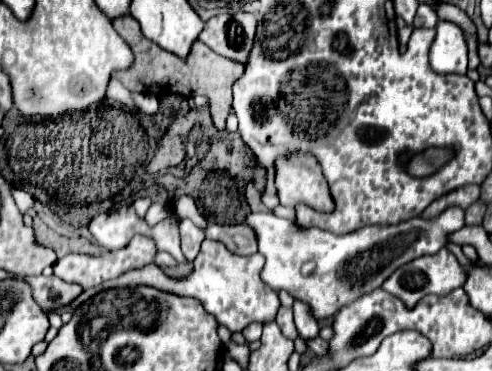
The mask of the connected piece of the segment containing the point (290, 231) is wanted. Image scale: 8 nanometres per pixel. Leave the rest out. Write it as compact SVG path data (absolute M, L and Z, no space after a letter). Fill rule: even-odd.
M447 208L435 220L411 218L397 226L365 226L337 236L321 228L303 228L293 220L283 220L271 212L249 214L247 224L255 230L259 252L265 256L261 278L275 292L285 290L295 300L305 302L315 320L333 318L341 306L381 288L381 284L403 264L439 252L447 236L463 226L463 208ZM311 262L311 264L309 264Z

